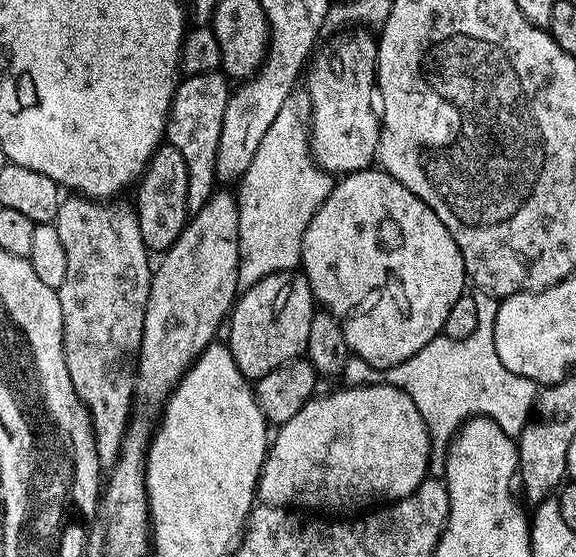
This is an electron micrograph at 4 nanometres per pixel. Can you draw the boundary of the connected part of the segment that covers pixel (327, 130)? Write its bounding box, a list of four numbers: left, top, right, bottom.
[306,29,380,177]

